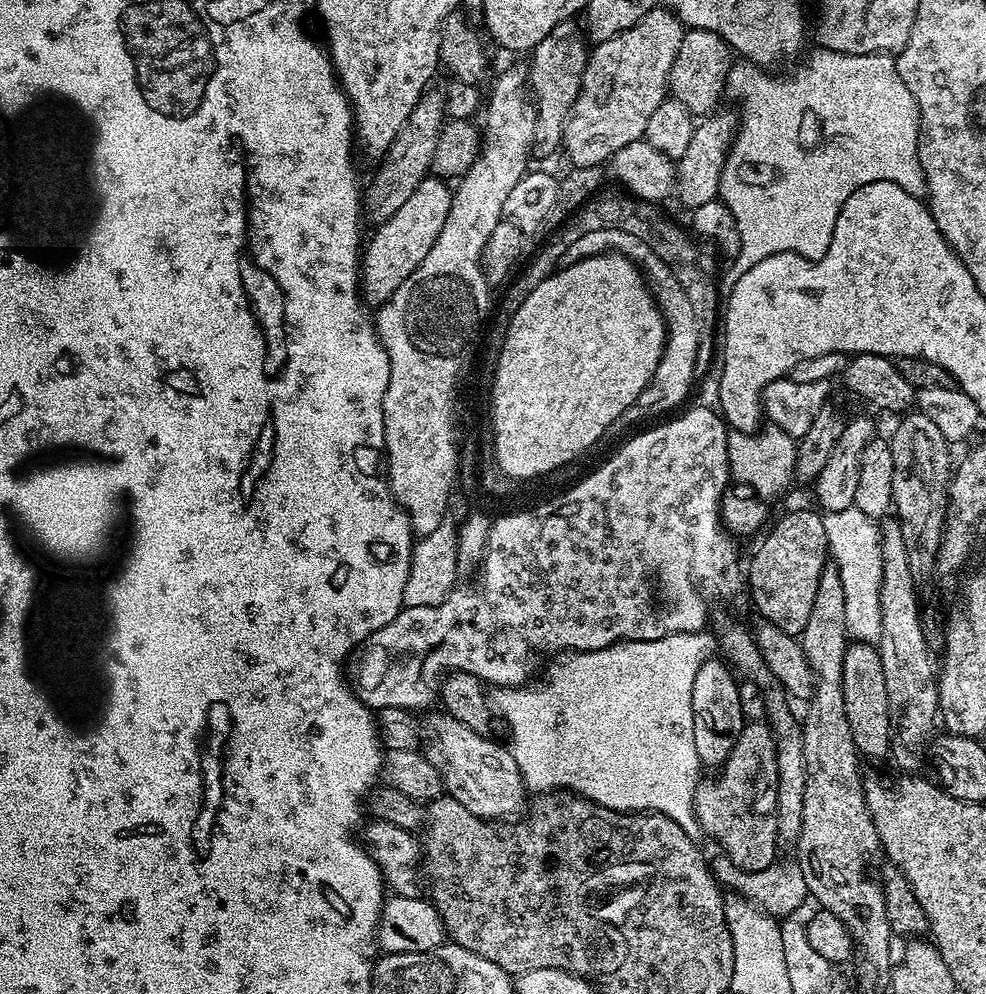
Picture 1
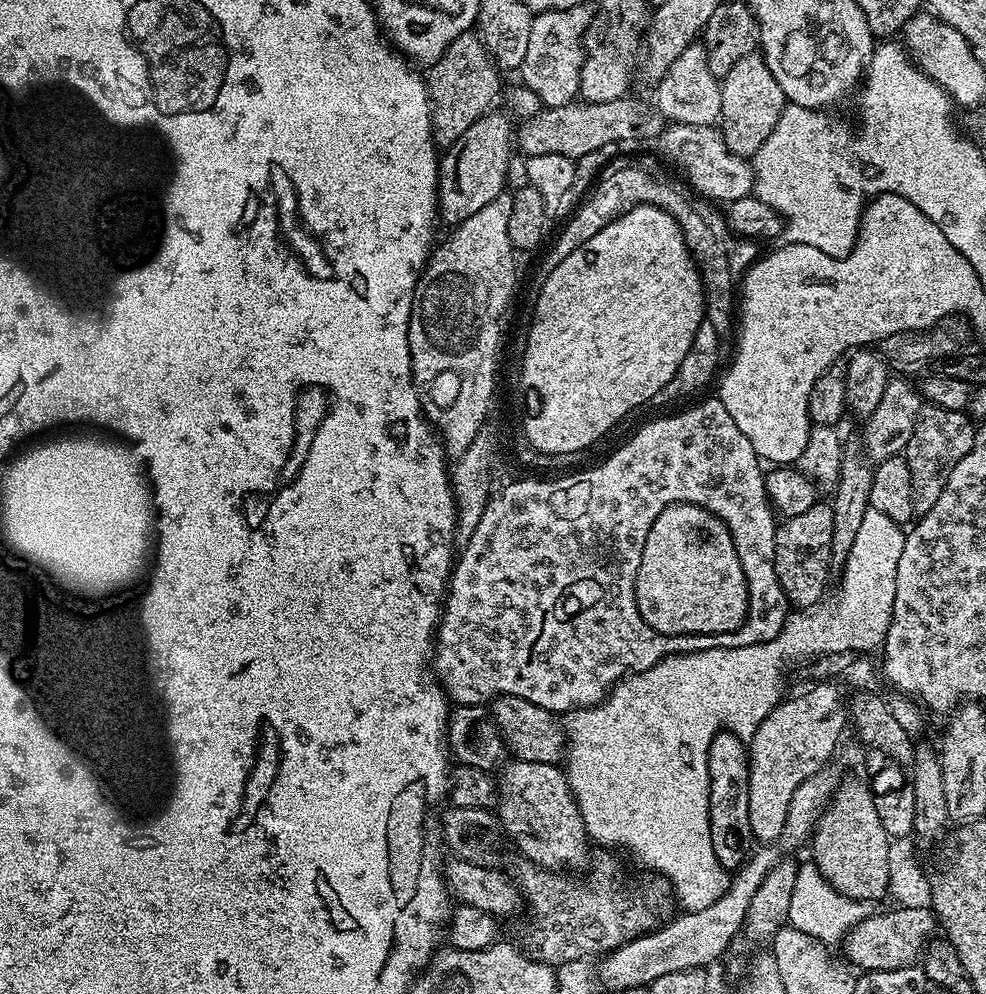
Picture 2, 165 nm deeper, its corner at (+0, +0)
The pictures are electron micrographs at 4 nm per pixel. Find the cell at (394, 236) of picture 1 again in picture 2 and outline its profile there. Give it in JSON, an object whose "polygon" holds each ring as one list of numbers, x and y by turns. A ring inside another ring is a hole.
{"polygon":[[489,110,462,134,453,144,447,145,446,151,440,156,440,187,436,190,436,203,438,205,438,216,448,226,455,226,461,220,470,218,470,214,478,214,482,206,490,206,494,198,505,191,508,180,508,167,512,164,512,152,514,153,514,124,511,124,502,113,497,110]]}

